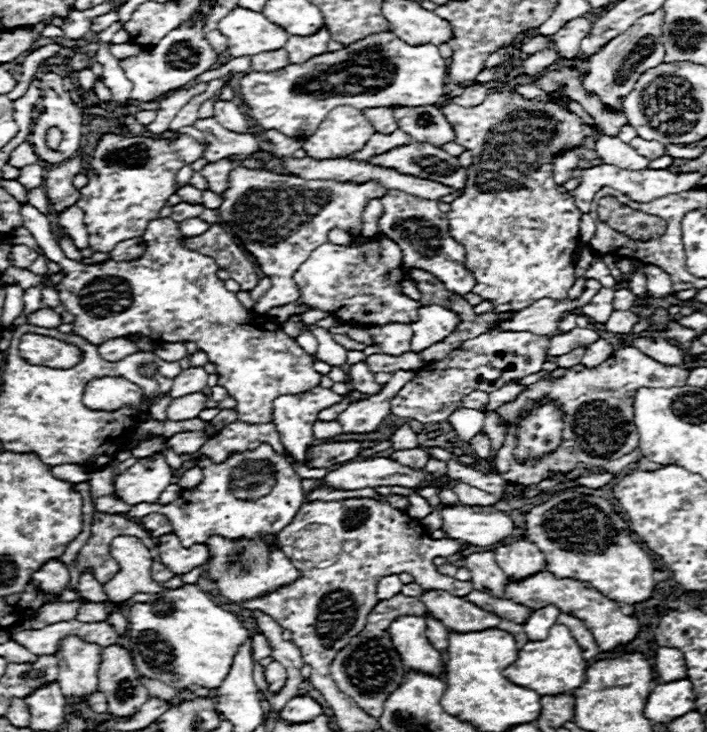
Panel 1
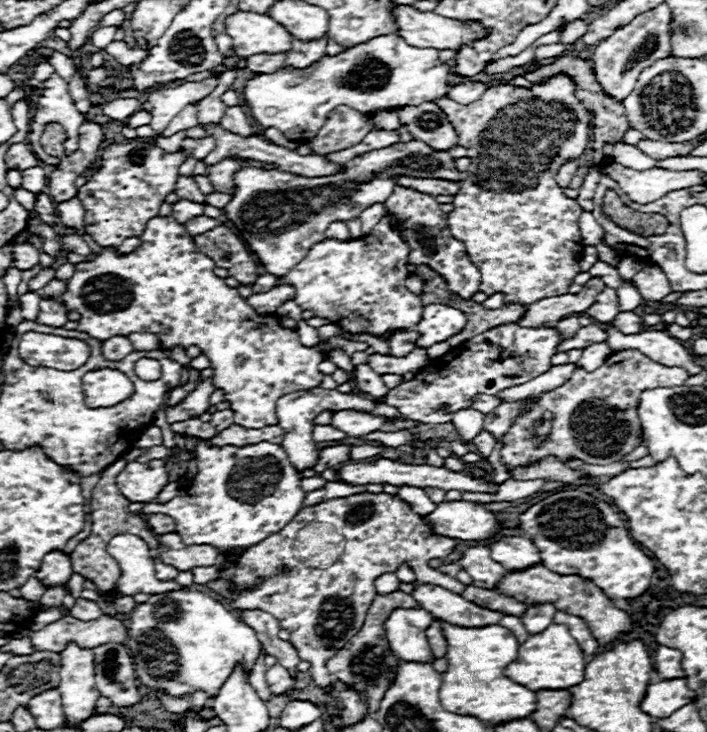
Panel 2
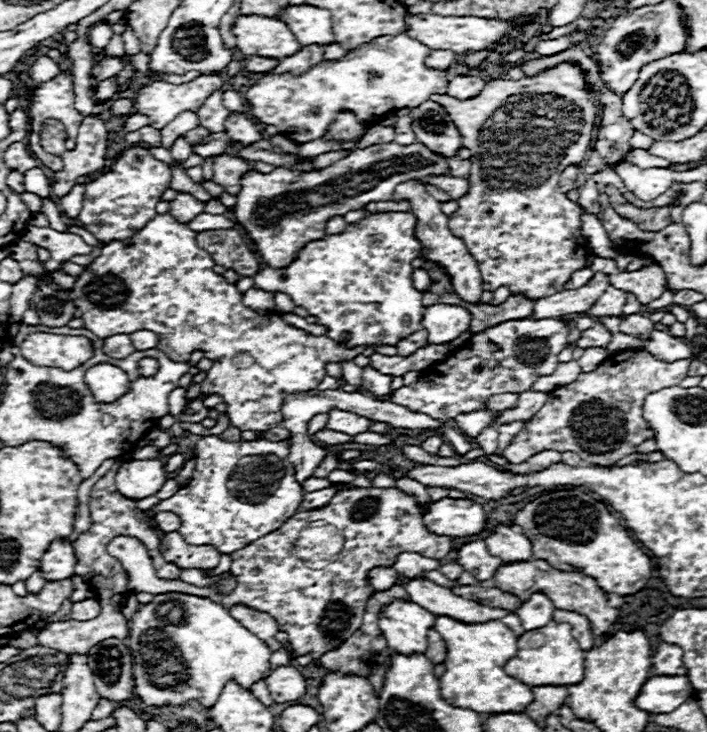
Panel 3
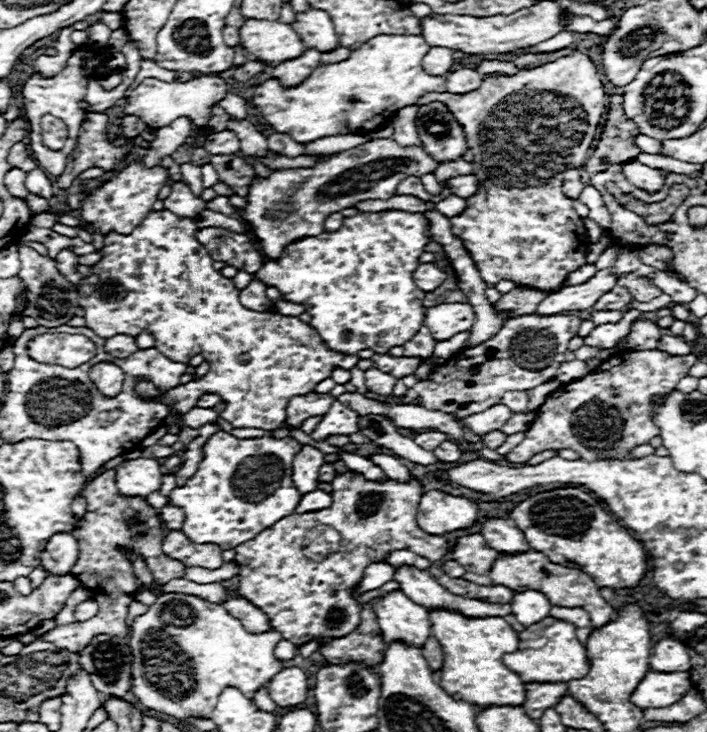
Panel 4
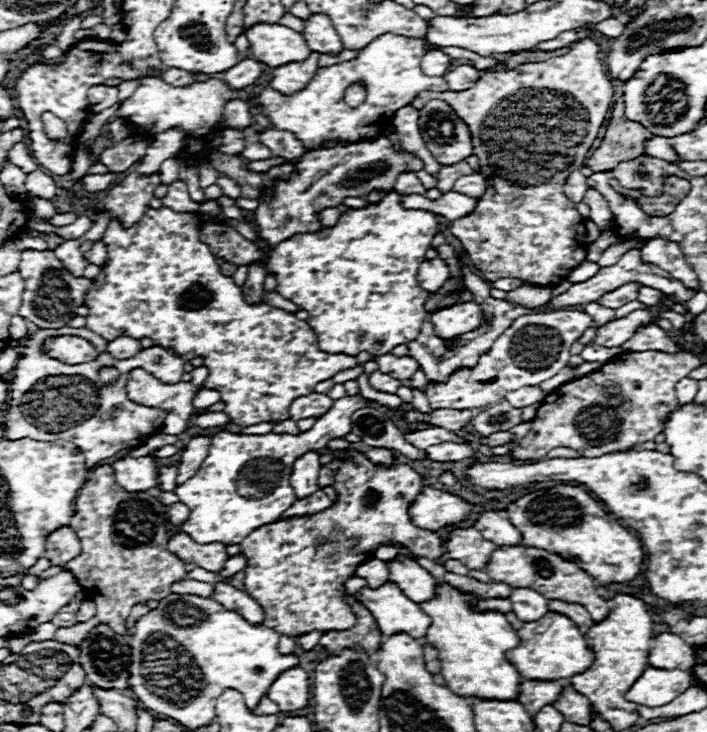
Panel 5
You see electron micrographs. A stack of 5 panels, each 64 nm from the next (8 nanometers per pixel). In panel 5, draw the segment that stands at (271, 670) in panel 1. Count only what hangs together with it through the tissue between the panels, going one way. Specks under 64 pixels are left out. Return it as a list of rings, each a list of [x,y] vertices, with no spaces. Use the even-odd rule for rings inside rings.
[[[302,668],[286,670],[270,686],[268,698],[278,704],[280,712],[294,712],[308,706],[308,674]]]

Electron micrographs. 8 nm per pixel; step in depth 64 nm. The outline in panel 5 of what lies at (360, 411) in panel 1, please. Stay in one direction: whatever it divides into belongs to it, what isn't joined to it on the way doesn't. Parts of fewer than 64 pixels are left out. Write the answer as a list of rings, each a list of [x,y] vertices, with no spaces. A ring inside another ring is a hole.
[[[360,394],[336,400],[334,406],[316,418],[316,424],[300,434],[216,434],[208,448],[208,456],[200,470],[186,484],[176,486],[180,502],[190,506],[190,516],[182,530],[198,544],[222,542],[240,544],[250,532],[264,524],[272,524],[278,516],[296,502],[296,494],[290,486],[290,474],[296,458],[308,450],[322,454],[326,444],[334,438],[342,438],[352,432],[352,414],[370,401]]]

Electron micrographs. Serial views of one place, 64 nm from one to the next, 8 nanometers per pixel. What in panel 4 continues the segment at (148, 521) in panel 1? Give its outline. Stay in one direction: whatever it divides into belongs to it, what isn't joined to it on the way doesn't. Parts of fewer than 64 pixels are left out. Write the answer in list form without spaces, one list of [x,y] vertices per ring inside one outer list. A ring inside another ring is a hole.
[[[164,506],[160,512],[160,518],[166,528],[170,530],[180,530],[184,524],[184,510],[178,506]]]

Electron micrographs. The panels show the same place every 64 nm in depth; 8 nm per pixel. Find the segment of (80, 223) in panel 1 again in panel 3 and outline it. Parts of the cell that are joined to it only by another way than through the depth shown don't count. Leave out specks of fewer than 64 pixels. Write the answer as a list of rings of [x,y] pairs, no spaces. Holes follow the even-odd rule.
[[[76,184],[74,190],[60,200],[60,210],[66,218],[70,220],[76,220],[78,214],[80,214],[80,208],[82,208],[82,194],[84,194],[84,184]]]

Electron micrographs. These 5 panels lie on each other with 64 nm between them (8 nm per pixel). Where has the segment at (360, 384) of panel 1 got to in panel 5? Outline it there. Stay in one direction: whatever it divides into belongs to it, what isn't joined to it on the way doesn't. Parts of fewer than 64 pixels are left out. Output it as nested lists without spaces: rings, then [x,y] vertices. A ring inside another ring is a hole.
[[[372,372],[370,376],[370,386],[380,390],[380,392],[386,392],[386,394],[396,394],[396,390],[402,386],[400,380],[392,378],[390,374],[382,374],[382,372]]]

